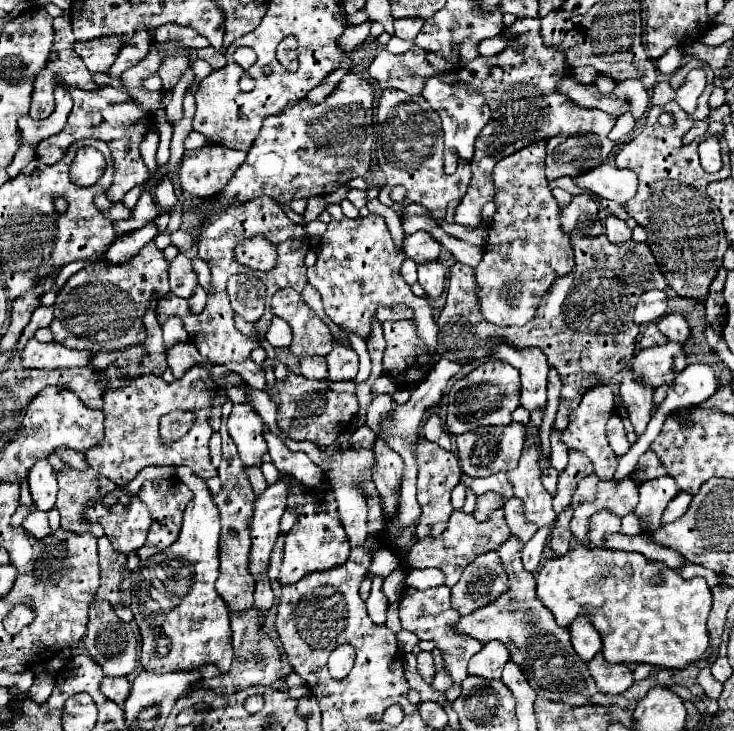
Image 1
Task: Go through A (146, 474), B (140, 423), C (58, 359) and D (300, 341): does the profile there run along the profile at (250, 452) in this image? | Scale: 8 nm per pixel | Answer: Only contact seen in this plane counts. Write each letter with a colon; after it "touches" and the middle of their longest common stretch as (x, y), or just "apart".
A: apart
B: apart
C: apart
D: apart

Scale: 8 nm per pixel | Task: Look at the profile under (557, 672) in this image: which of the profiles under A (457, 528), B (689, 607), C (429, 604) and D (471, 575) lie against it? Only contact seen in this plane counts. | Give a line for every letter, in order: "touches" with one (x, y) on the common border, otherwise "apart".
A: touches (504, 542)
B: touches (546, 605)
C: touches (463, 634)
D: touches (498, 596)

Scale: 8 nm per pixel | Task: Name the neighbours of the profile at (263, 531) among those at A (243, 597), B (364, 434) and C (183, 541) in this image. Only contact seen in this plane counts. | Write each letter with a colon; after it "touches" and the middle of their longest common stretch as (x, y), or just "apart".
A: touches (250, 542)
B: apart
C: apart

